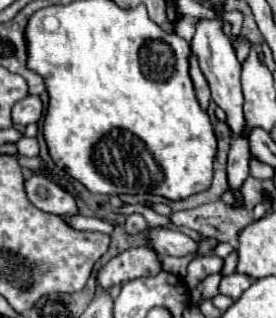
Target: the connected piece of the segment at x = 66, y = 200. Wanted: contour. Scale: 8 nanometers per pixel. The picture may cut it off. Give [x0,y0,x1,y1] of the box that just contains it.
[26,174,78,216]

